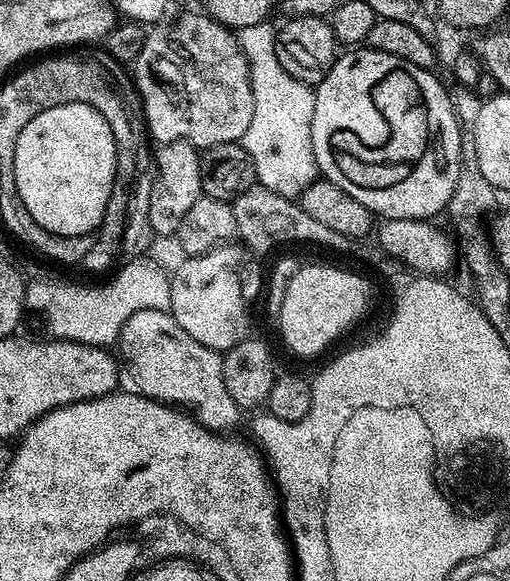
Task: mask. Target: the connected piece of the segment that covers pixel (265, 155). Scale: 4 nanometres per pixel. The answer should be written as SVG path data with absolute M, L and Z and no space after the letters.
M269 21L239 29L236 37L242 45L250 69L252 84L252 124L240 140L248 156L252 156L254 177L261 185L285 198L297 199L319 177L312 148L312 116L314 90L296 76L284 72L284 64L276 57L276 30Z

